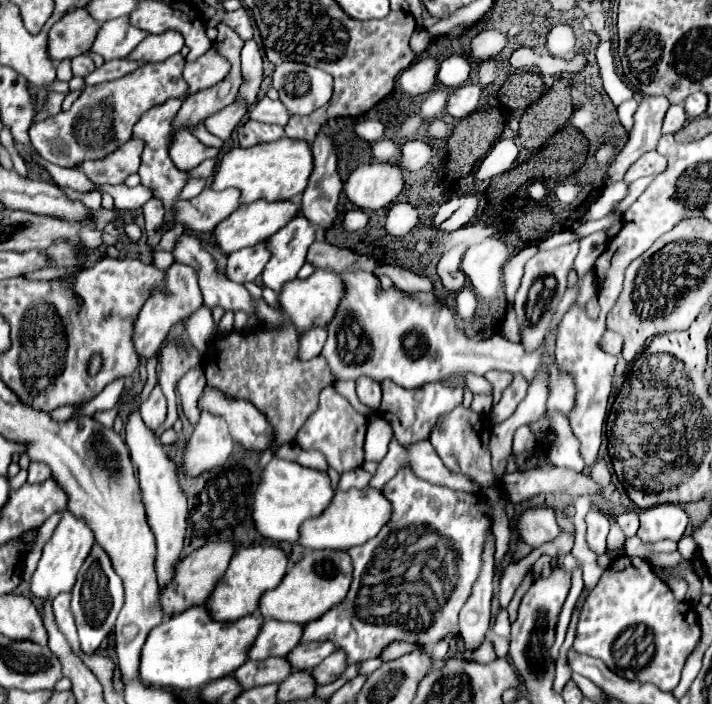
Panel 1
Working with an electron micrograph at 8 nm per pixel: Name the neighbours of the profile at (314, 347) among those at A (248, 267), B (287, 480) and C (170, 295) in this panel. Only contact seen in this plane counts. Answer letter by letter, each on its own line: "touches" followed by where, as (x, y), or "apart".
A: apart
B: apart
C: apart

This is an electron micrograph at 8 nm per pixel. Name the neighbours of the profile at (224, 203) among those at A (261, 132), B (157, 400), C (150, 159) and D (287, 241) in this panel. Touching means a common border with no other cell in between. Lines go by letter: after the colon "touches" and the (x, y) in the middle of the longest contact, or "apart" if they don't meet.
A: apart
B: apart
C: touches (172, 209)
D: apart

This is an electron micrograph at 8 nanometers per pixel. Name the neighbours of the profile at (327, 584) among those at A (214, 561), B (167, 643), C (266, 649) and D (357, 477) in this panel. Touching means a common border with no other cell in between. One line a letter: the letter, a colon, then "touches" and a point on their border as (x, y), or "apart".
A: apart
B: touches (260, 616)
C: touches (284, 621)
D: apart

